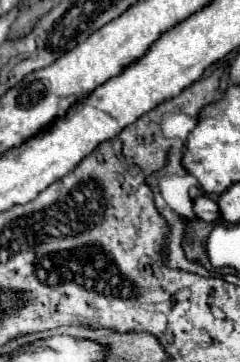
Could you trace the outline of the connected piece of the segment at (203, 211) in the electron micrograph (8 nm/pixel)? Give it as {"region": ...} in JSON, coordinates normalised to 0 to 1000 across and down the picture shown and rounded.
{"region":[[[833,541],[808,552],[808,586],[850,613],[900,613],[925,602],[925,591],[908,586],[908,564],[867,541]]]}

